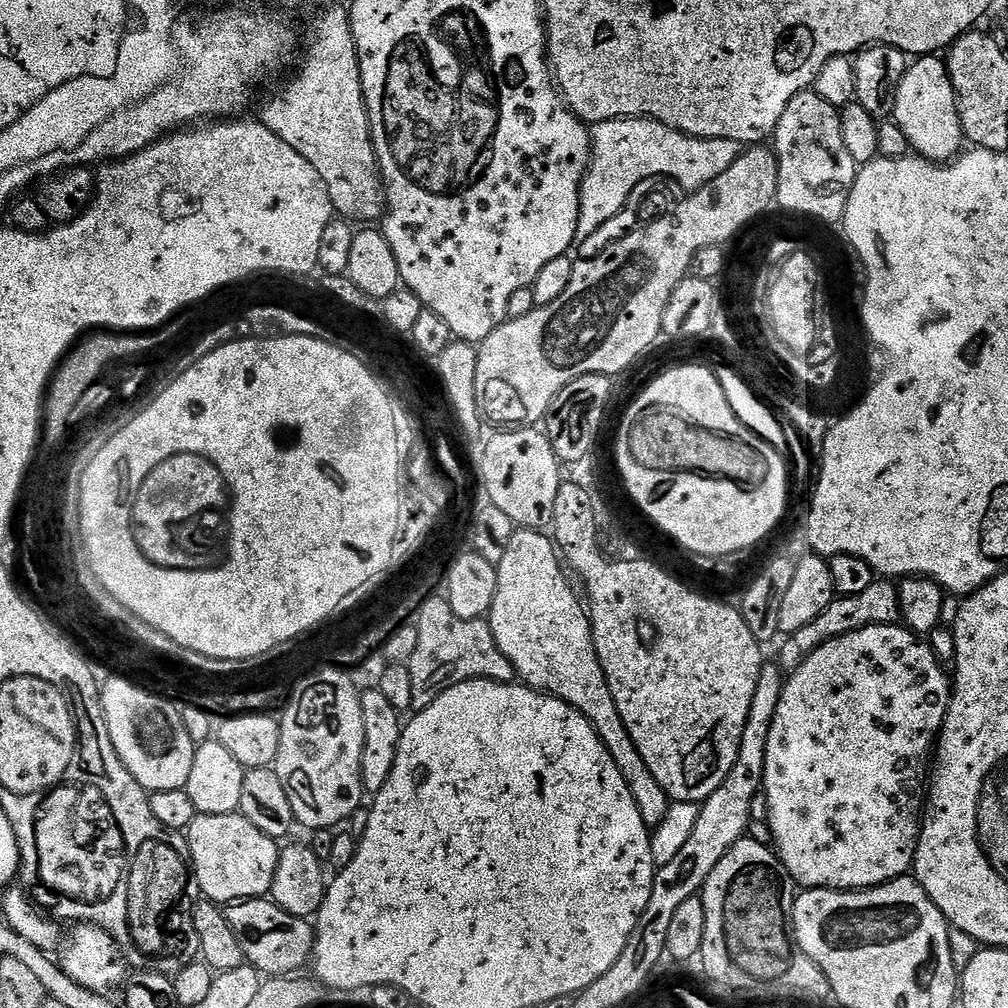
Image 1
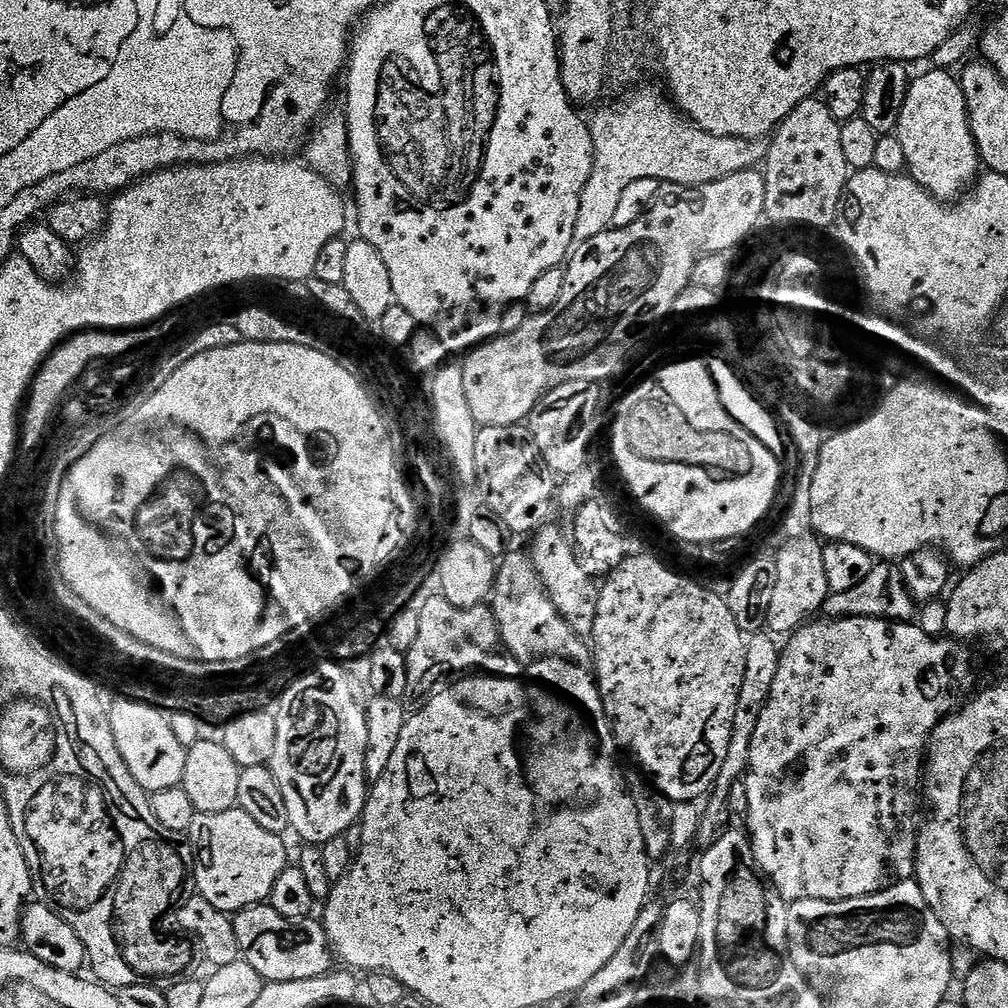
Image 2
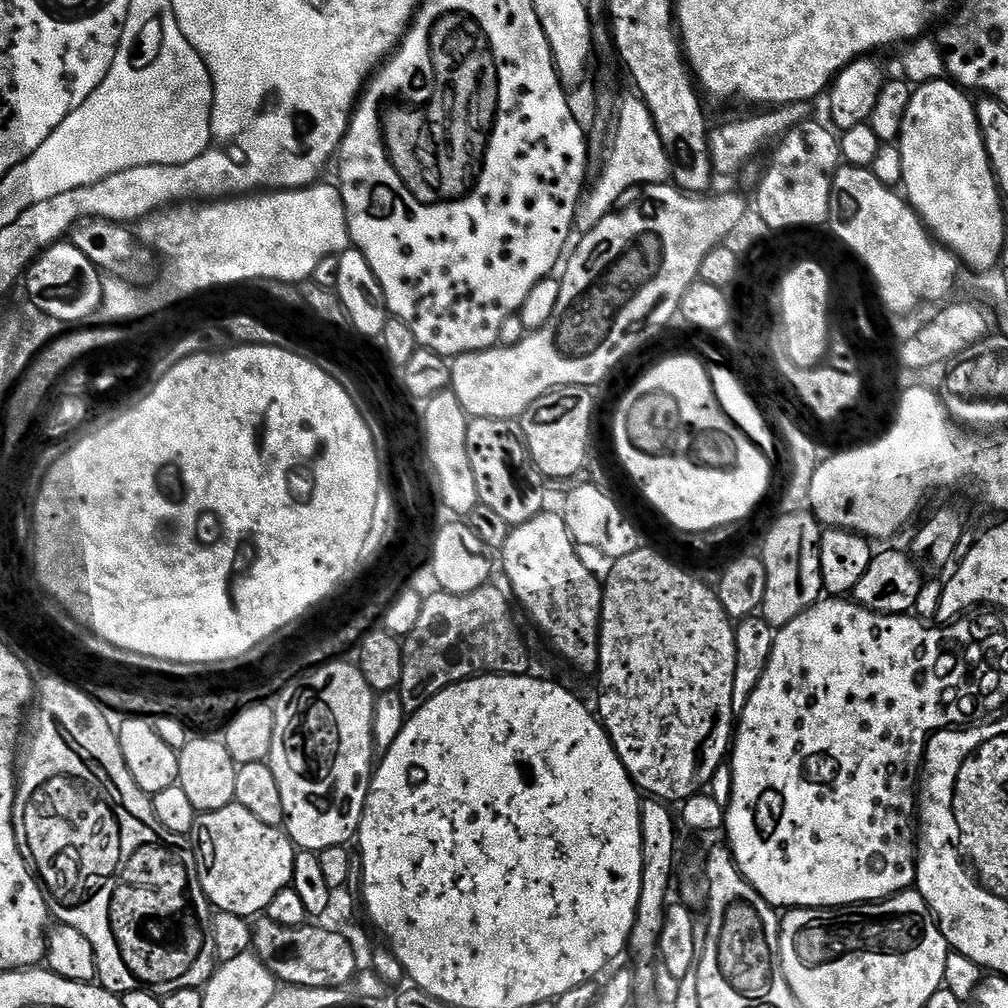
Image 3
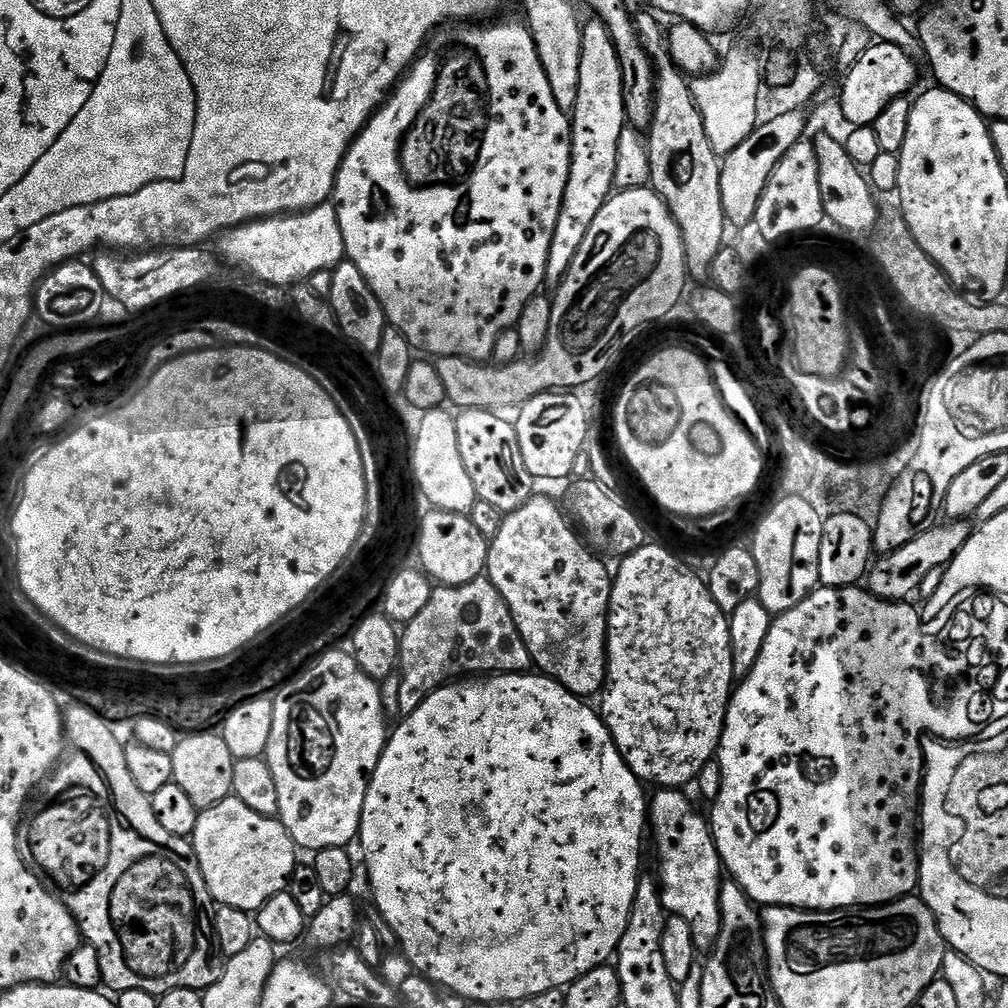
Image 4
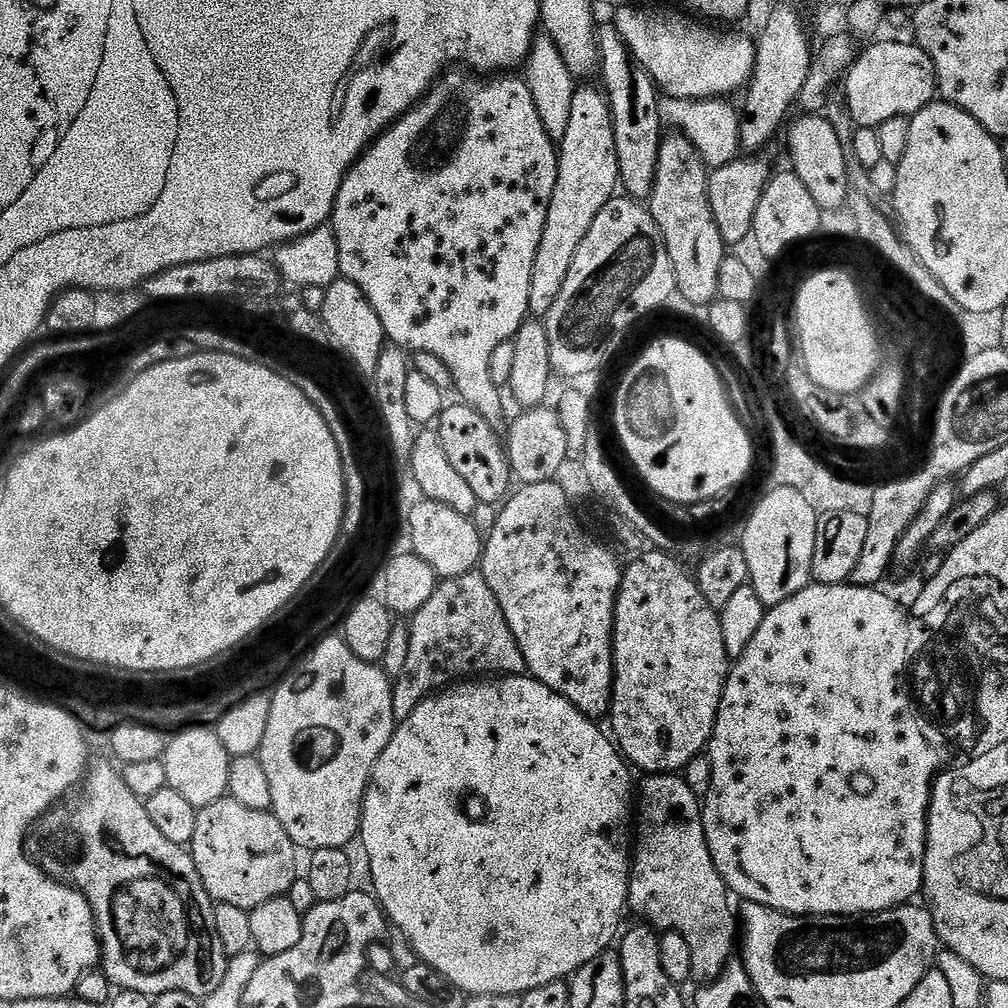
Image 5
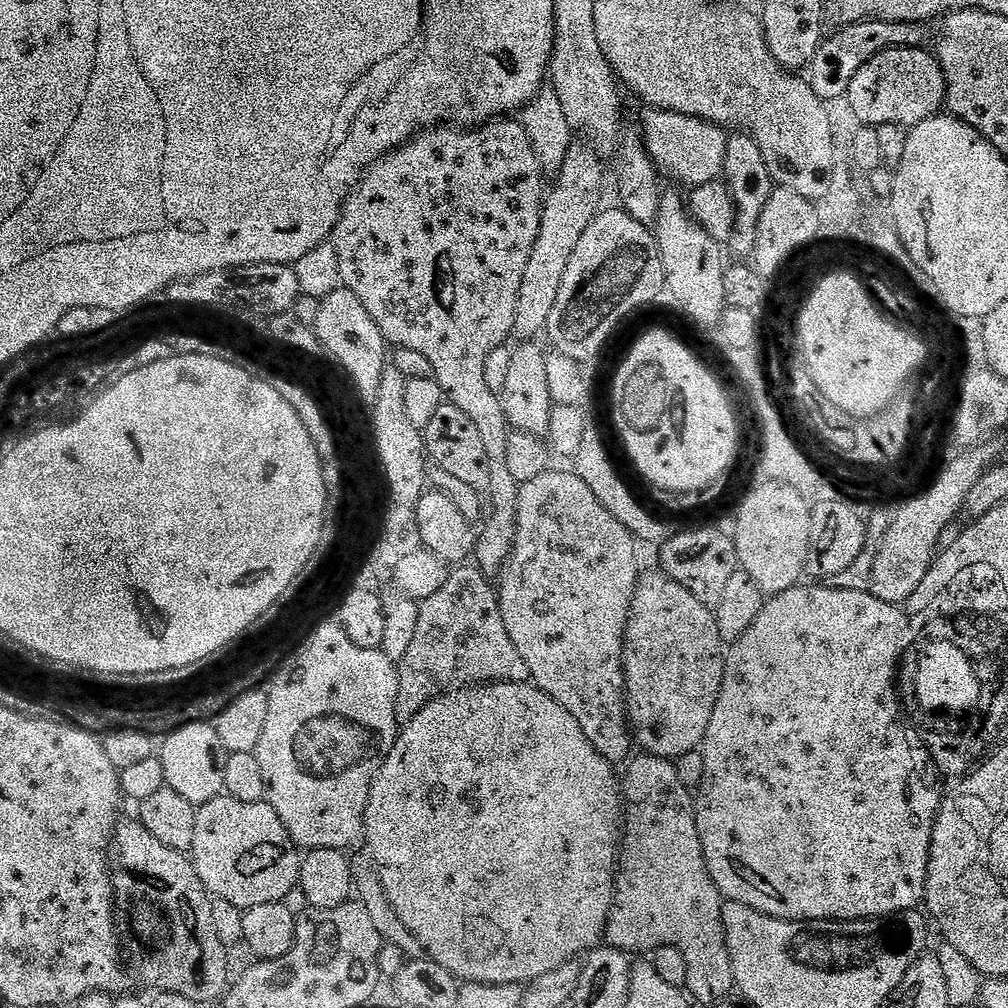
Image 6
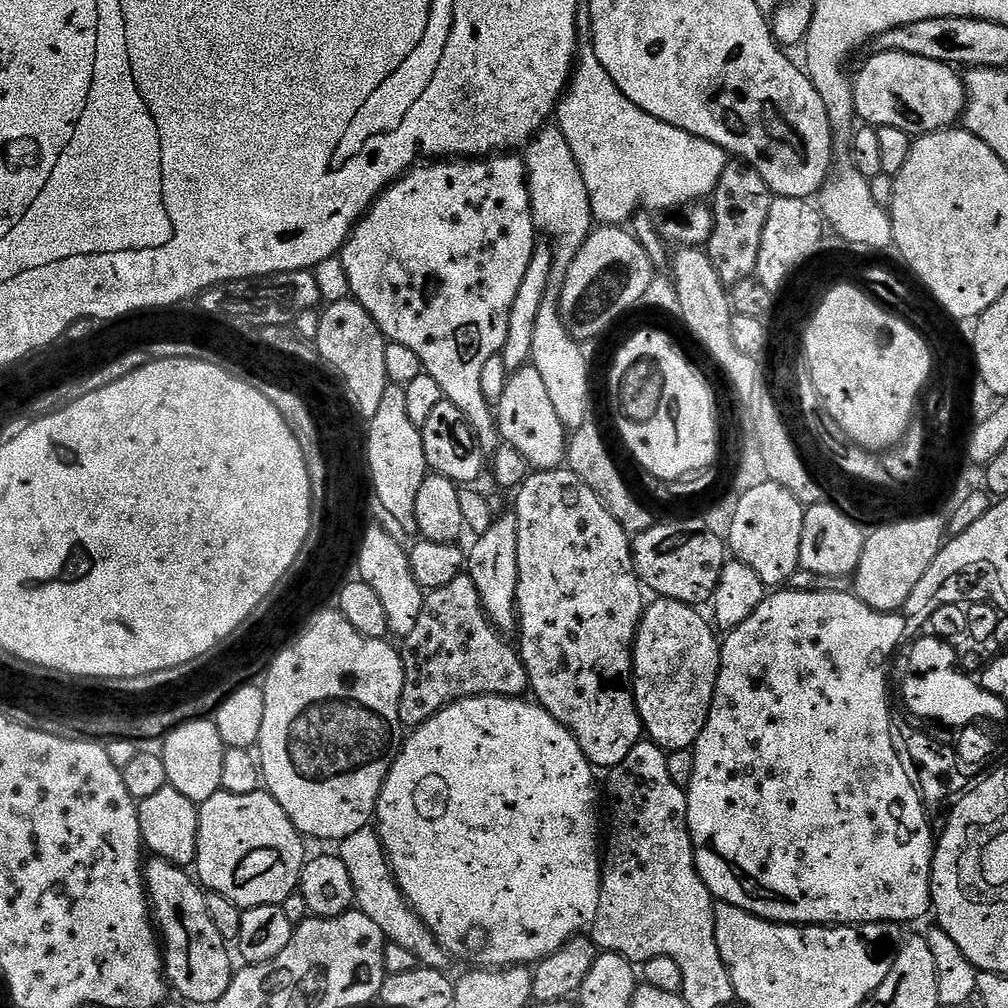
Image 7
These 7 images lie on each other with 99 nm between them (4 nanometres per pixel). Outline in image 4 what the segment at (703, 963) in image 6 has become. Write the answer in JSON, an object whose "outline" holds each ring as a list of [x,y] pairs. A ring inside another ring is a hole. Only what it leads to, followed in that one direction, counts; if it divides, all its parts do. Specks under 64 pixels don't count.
{"outline":[[[660,788],[653,791],[648,801],[648,819],[650,836],[656,843],[656,860],[660,863],[658,879],[660,894],[665,913],[682,918],[686,926],[690,926],[690,934],[694,934],[696,951],[707,954],[716,945],[720,933],[720,886],[722,883],[722,865],[716,843],[712,837],[709,821],[696,813],[696,808],[683,795],[683,791],[674,788]]]}

